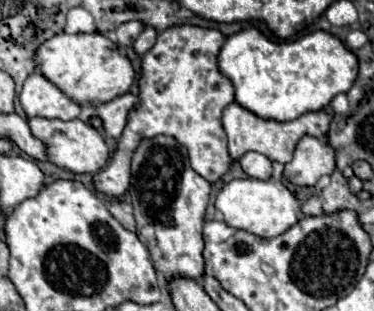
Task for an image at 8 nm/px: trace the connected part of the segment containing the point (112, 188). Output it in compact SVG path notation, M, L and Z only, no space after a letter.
M179 25L165 29L153 49L143 55L139 77L139 103L129 111L127 125L117 141L111 161L93 175L93 185L107 197L123 197L131 179L131 157L141 141L157 135L175 137L187 151L191 167L209 183L219 181L229 169L227 135L221 125L221 111L233 101L233 85L221 75L217 55L225 37L217 29Z

